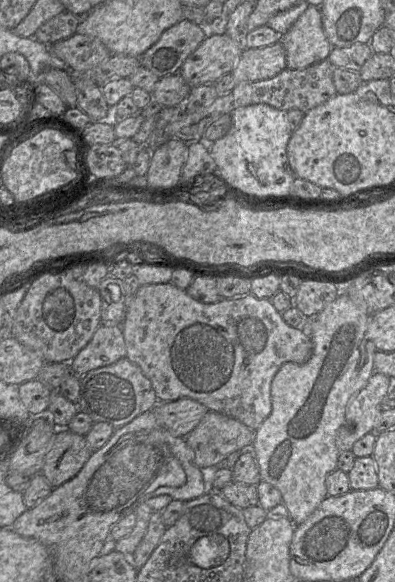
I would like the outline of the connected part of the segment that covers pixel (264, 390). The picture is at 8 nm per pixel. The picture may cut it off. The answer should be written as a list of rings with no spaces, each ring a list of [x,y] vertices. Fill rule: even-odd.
[[[170,282],[140,285],[135,294],[127,300],[127,308],[121,329],[126,347],[126,358],[136,364],[149,379],[158,401],[191,398],[203,404],[209,410],[223,413],[242,422],[254,431],[259,428],[272,411],[271,384],[281,366],[287,362],[305,364],[313,353],[311,338],[301,329],[289,326],[282,318],[281,313],[275,309],[271,299],[257,298],[253,294],[248,293],[228,299],[221,299],[215,303],[201,303],[189,296],[185,290],[176,287]]]

